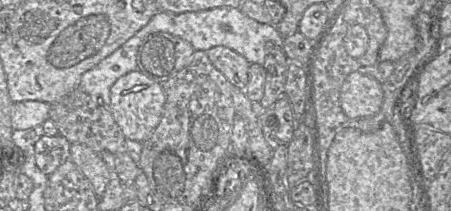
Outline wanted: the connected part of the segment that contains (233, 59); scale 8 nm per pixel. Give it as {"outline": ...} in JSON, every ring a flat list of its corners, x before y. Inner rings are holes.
{"outline":[[215,46,206,52,211,63,234,87,245,90,250,66,245,57,225,46]]}

